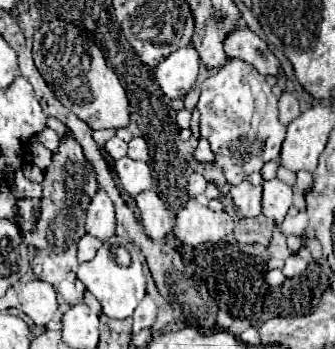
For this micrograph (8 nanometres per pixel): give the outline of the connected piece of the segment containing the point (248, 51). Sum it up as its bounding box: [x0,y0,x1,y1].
[225,27,281,77]

